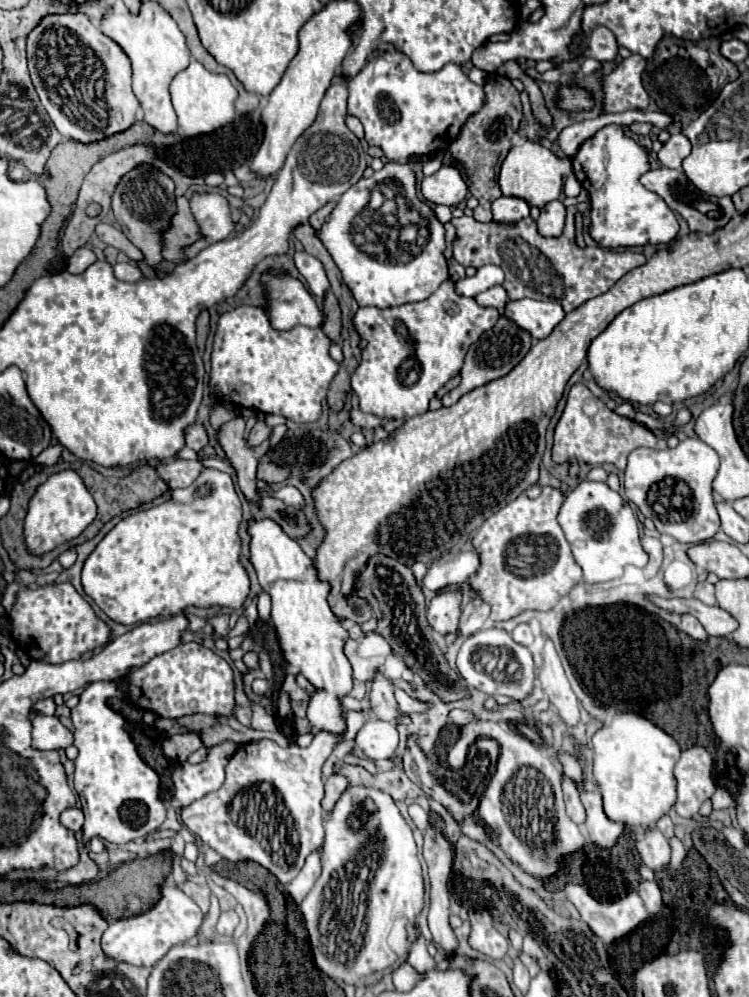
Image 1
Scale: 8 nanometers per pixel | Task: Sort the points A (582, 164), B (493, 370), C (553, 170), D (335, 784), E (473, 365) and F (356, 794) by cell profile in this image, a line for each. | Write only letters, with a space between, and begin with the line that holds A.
A
B E
C
D
F

